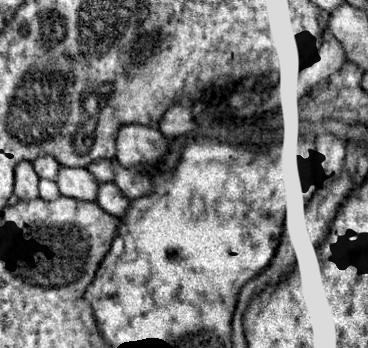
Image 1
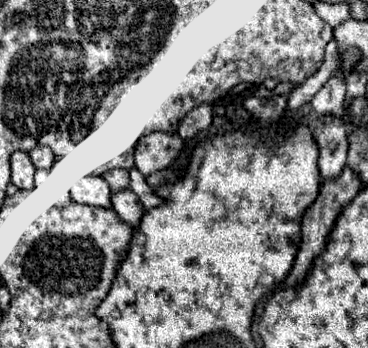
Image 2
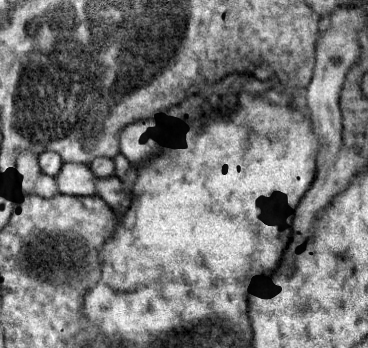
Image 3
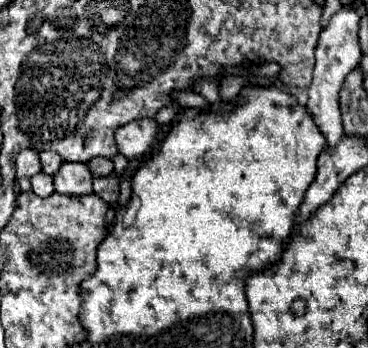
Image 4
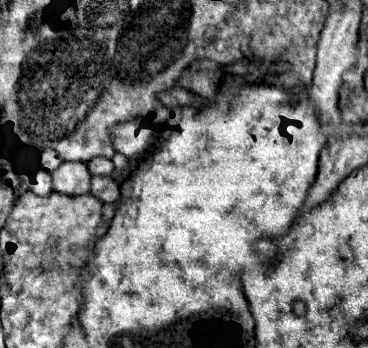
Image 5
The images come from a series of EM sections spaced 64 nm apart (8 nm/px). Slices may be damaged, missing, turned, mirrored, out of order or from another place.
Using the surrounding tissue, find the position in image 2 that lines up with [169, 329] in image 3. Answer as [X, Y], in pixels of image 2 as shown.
[178, 338]

